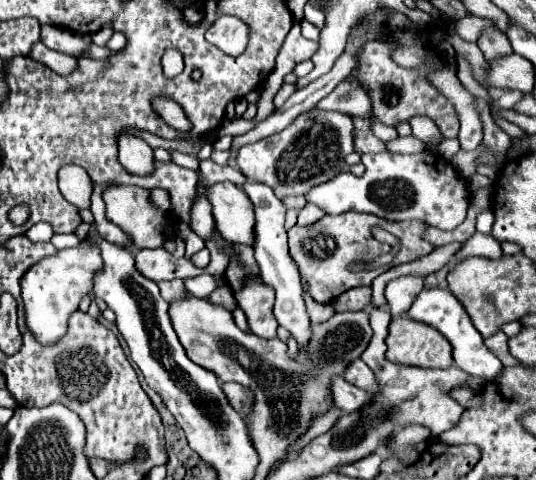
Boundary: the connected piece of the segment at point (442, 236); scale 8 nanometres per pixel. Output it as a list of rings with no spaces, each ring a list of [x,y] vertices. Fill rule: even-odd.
[[[426,227],[426,231],[424,231],[424,241],[432,243],[434,247],[440,247],[440,245],[452,243],[452,237],[450,237],[450,233],[438,231],[438,229],[434,229],[434,227]]]

